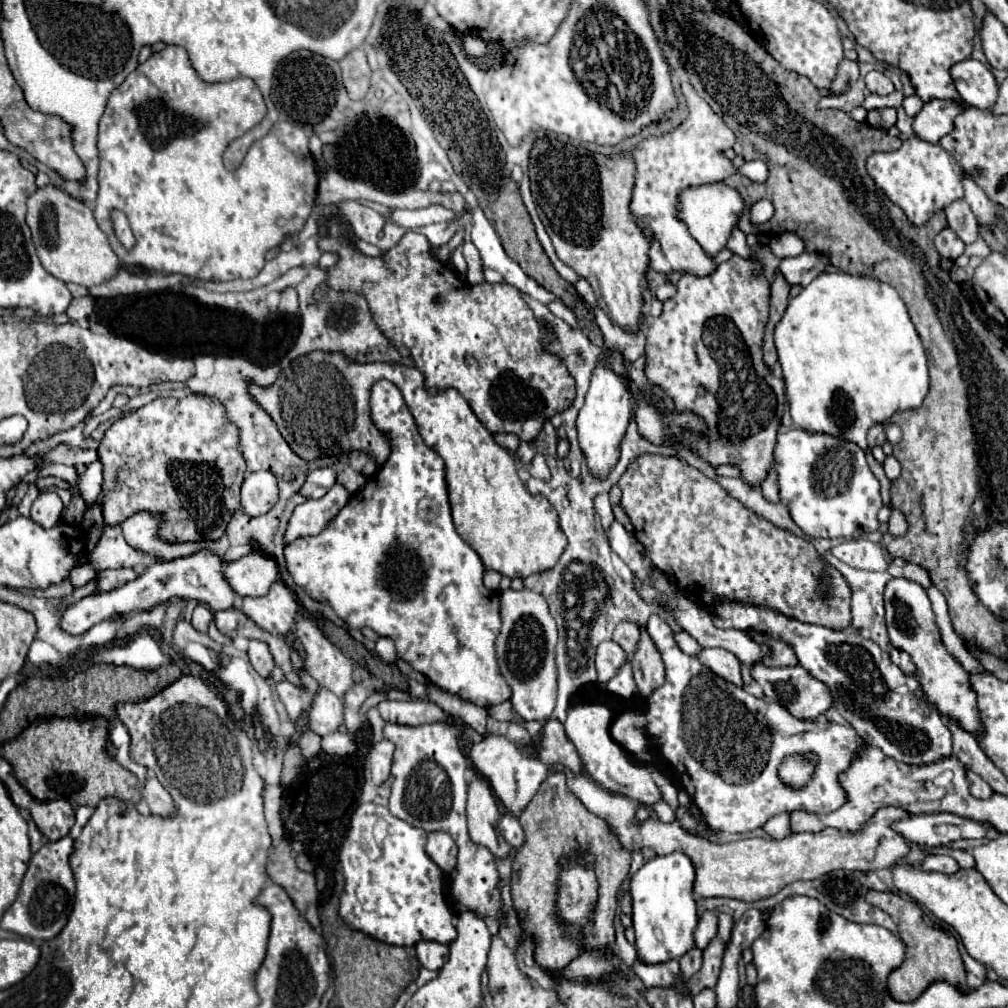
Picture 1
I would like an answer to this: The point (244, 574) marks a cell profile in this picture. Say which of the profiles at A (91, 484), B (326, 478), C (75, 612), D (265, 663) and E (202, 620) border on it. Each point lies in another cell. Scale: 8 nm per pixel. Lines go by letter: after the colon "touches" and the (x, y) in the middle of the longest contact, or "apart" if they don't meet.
A: apart
B: apart
C: touches (227, 580)
D: apart
E: apart

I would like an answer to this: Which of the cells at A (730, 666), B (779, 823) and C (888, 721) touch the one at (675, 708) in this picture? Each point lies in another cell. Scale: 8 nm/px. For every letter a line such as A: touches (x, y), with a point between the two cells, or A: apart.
A: touches (717, 674)
B: touches (774, 816)
C: touches (857, 733)

